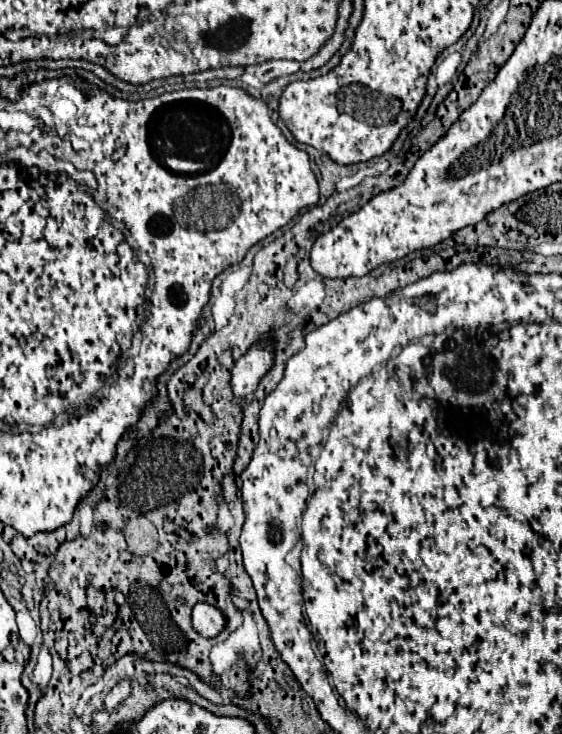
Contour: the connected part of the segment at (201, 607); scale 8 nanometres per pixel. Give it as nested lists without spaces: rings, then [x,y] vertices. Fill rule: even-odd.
[[[196,603],[192,609],[192,627],[202,637],[212,639],[226,627],[226,615],[210,603]]]

